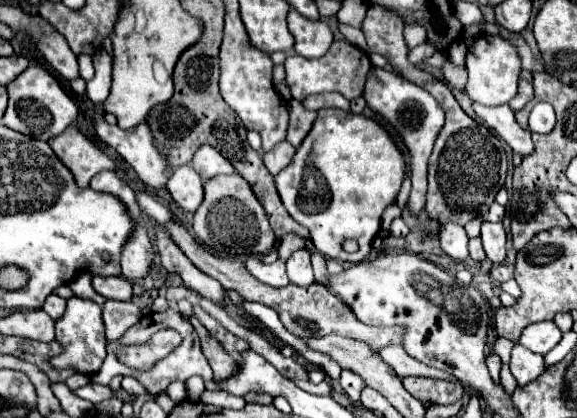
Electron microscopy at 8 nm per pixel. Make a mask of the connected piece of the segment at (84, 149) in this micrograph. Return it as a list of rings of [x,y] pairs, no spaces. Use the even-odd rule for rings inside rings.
[[[74,125],[48,143],[62,163],[74,173],[78,187],[88,187],[90,179],[102,169],[114,169],[114,161]]]

